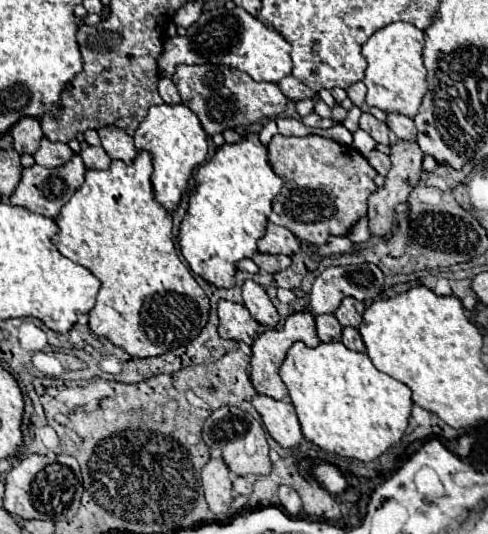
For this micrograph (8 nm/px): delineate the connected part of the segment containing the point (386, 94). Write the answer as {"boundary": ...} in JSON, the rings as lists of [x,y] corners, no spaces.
{"boundary":[[[402,21],[378,29],[362,45],[362,55],[368,61],[368,67],[364,71],[364,85],[368,87],[366,103],[370,107],[378,107],[386,113],[402,113],[414,119],[414,115],[420,109],[422,97],[428,91],[426,69],[422,65],[422,49],[424,49],[424,31]]]}

